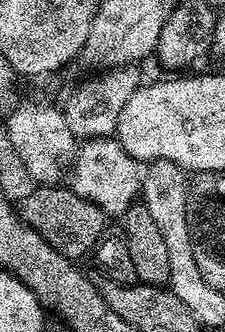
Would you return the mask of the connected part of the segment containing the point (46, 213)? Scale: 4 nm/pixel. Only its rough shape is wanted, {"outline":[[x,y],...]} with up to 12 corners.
{"outline":[[63,183],[18,202],[21,220],[72,259],[109,225]]}

